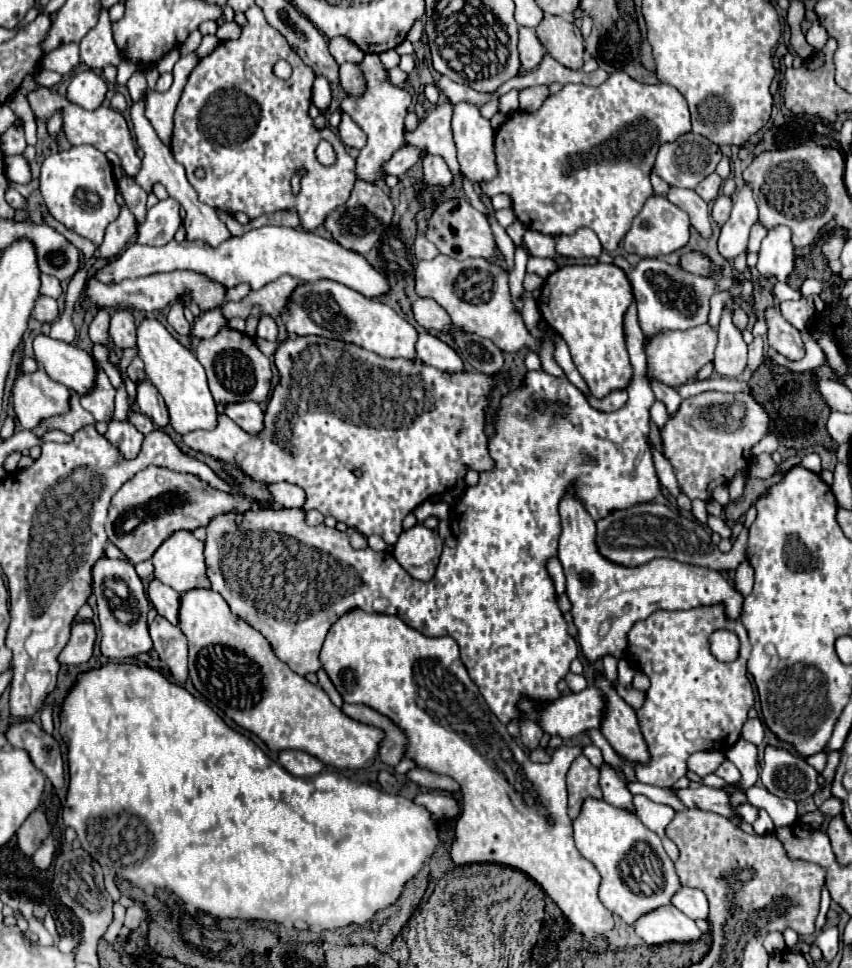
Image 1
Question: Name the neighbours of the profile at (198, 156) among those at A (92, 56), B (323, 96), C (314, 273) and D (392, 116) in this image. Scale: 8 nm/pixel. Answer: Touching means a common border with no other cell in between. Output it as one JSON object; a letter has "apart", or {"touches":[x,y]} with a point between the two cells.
{"A":"apart","B":{"touches":[311,90]},"C":{"touches":[306,230]},"D":{"touches":[355,167]}}

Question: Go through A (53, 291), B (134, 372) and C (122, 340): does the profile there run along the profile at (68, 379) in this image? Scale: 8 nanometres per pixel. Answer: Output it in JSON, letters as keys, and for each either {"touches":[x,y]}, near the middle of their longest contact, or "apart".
{"A":"apart","B":"apart","C":"apart"}

